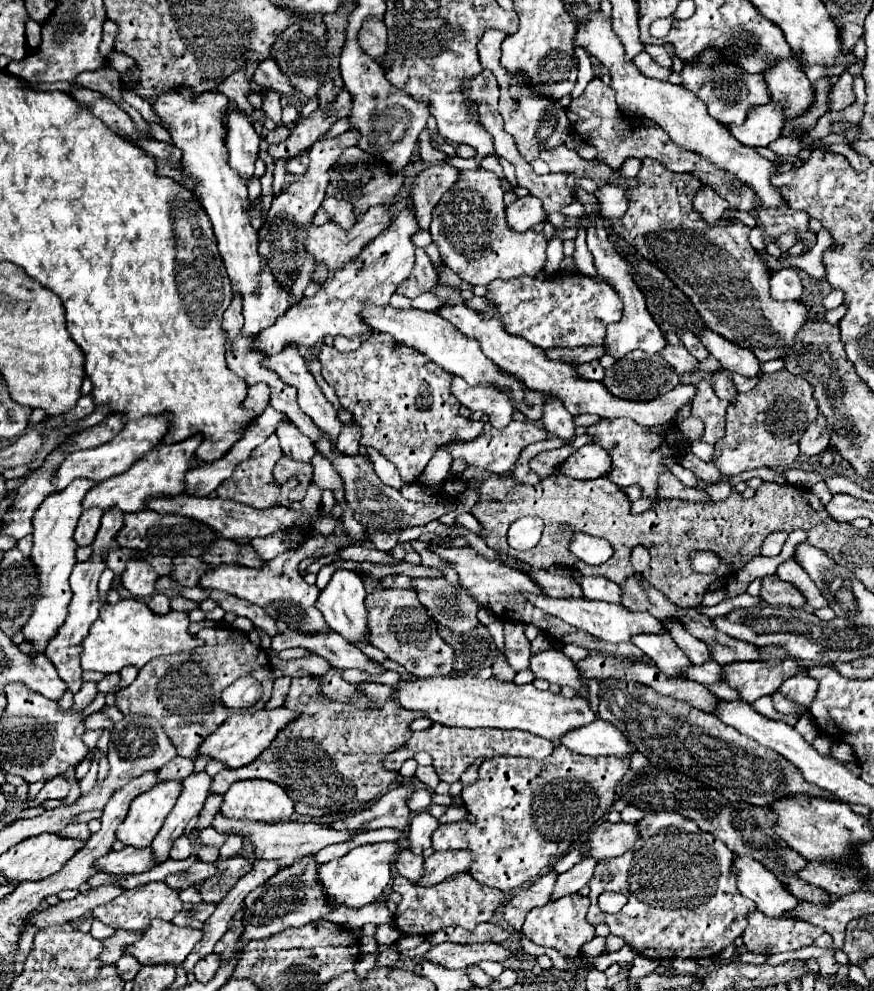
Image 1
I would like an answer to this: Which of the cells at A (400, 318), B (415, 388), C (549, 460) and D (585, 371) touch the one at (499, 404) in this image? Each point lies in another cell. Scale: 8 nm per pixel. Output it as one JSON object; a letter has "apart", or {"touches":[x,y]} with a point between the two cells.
{"A":{"touches":[476,384]},"B":{"touches":[452,392]},"C":"apart","D":"apart"}

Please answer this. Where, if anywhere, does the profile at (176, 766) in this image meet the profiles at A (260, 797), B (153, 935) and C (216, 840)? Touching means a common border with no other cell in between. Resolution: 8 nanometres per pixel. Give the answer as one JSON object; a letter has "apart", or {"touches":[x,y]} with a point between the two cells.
{"A":"apart","B":"apart","C":"apart"}

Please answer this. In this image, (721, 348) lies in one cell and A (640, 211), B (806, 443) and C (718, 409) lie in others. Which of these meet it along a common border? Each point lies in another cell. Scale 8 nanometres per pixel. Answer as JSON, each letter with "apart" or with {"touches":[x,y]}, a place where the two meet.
{"A":{"touches":[734,343]},"B":"apart","C":"apart"}

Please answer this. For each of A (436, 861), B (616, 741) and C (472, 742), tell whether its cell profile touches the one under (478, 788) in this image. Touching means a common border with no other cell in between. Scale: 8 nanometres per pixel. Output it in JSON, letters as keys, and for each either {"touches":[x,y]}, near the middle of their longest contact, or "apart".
{"A":{"touches":[459,849]},"B":{"touches":[591,756]},"C":{"touches":[522,756]}}

